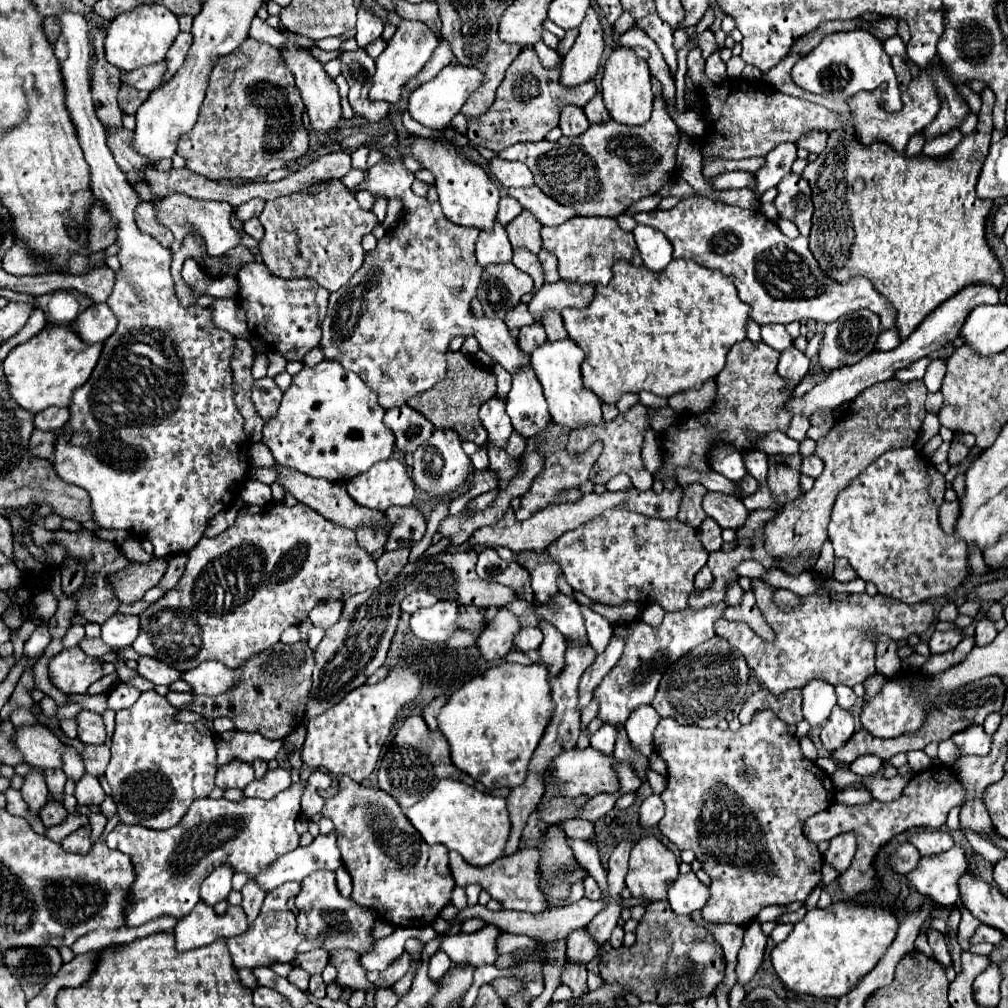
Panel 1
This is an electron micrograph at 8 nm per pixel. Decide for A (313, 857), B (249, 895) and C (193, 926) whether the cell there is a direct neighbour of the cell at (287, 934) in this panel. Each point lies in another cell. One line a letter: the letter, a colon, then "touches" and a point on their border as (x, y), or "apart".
A: touches (282, 884)
B: touches (259, 911)
C: touches (237, 935)

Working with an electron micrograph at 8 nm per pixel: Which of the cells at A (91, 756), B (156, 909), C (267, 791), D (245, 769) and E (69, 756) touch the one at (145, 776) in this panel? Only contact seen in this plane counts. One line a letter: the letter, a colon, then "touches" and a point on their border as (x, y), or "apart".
A: touches (109, 760)
B: touches (167, 827)
C: apart
D: touches (214, 777)
E: apart

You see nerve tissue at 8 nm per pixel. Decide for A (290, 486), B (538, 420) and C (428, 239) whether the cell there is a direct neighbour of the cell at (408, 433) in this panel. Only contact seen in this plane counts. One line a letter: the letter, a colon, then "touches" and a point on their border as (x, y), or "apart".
A: apart
B: apart
C: touches (396, 406)

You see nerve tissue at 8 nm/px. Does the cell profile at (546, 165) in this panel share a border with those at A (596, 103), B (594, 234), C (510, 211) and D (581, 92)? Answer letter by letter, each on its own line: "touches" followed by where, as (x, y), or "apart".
A: touches (599, 121)
B: touches (596, 215)
C: apart
D: touches (521, 142)

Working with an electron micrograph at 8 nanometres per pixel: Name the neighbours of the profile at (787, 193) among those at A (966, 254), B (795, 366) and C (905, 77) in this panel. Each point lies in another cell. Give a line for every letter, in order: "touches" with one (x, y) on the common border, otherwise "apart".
A: touches (811, 202)
B: apart
C: apart

